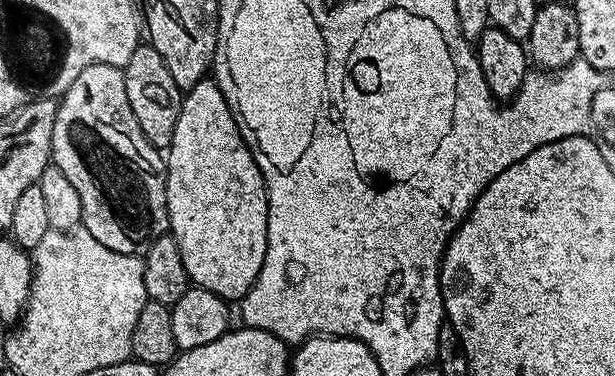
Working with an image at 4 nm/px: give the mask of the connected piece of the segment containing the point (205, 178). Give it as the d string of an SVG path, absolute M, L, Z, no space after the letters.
M206 79L195 83L195 87L184 90L181 99L179 119L175 119L175 135L171 139L167 150L167 164L165 167L165 190L167 191L167 211L169 212L169 233L179 243L179 255L183 255L183 267L187 267L190 282L198 289L206 289L219 295L230 303L240 302L242 297L255 283L259 271L263 267L263 259L267 255L267 219L269 218L269 191L265 187L265 180L255 163L253 153L247 147L239 127L235 123L235 115L231 115L231 107L227 107L227 99L216 80Z

